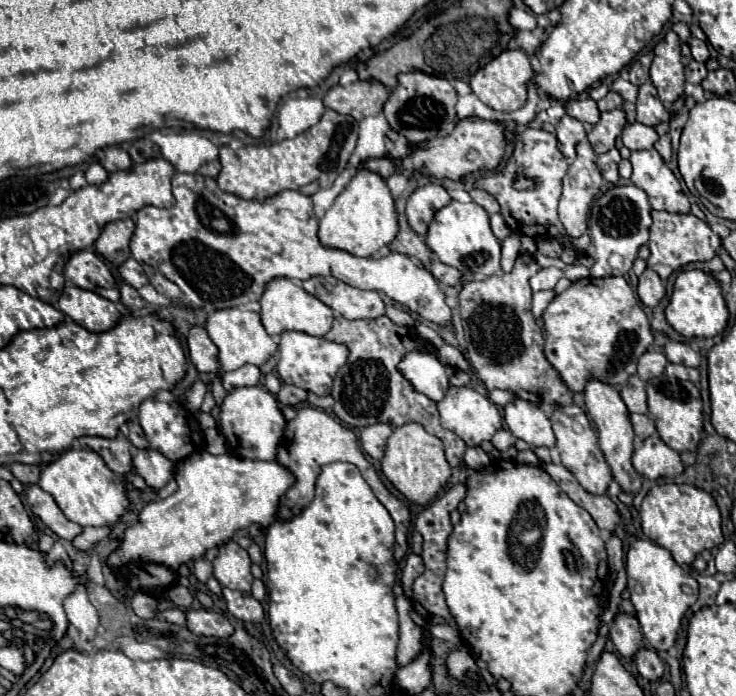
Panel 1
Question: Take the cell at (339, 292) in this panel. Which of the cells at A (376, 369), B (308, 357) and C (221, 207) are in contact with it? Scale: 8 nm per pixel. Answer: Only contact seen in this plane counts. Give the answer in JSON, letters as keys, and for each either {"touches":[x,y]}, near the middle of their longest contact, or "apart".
{"A":{"touches":[358,319]},"B":"apart","C":{"touches":[344,282]}}

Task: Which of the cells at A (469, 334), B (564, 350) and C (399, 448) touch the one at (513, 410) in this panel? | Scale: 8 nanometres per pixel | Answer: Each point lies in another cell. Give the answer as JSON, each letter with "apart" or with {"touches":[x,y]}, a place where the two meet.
{"A":{"touches":[530,400]},"B":"apart","C":"apart"}

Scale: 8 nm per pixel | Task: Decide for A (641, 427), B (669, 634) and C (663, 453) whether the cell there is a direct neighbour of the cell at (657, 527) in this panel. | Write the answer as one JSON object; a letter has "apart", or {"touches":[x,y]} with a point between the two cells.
{"A":"apart","B":{"touches":[665,548]},"C":{"touches":[667,479]}}

